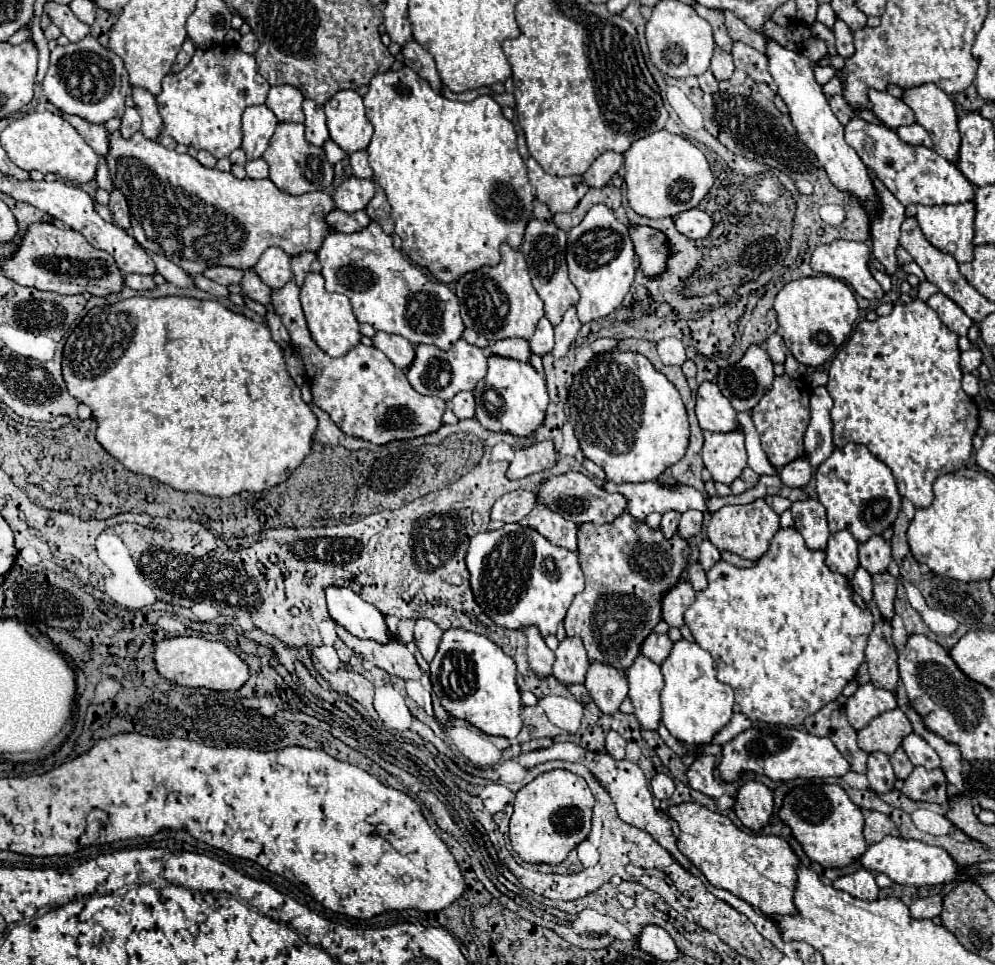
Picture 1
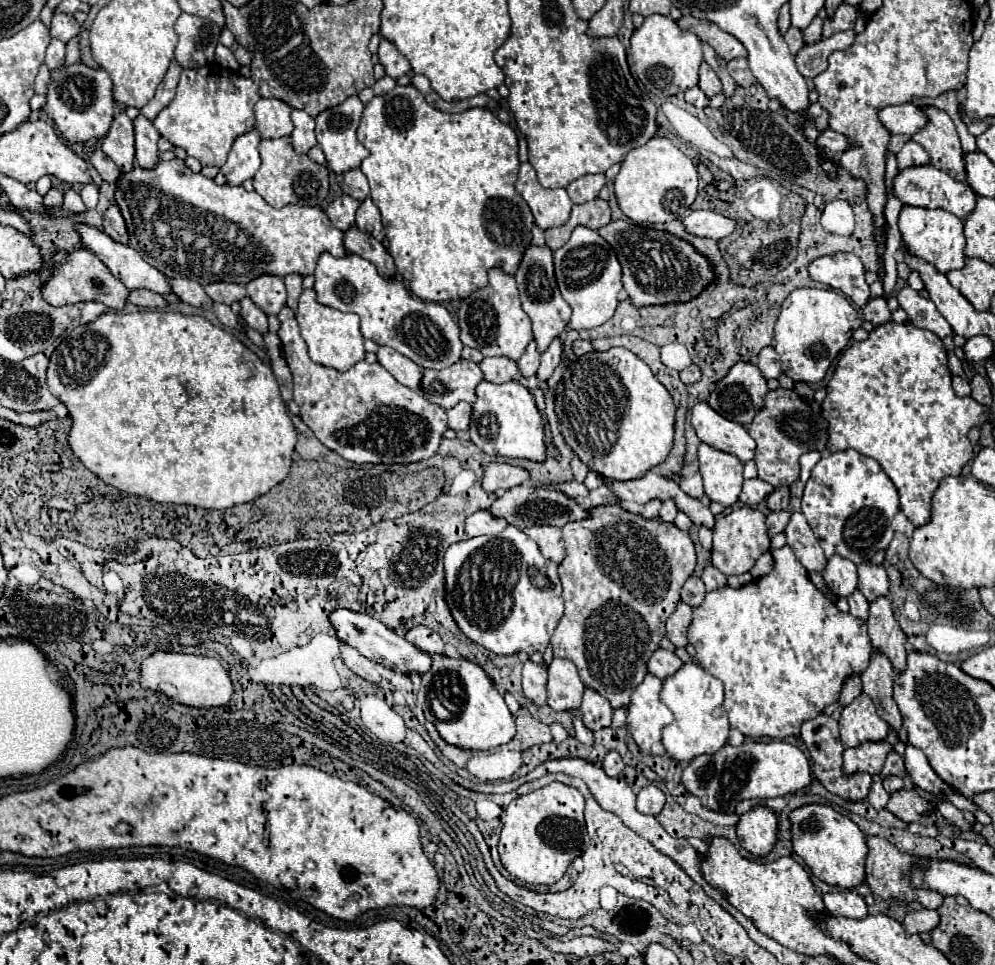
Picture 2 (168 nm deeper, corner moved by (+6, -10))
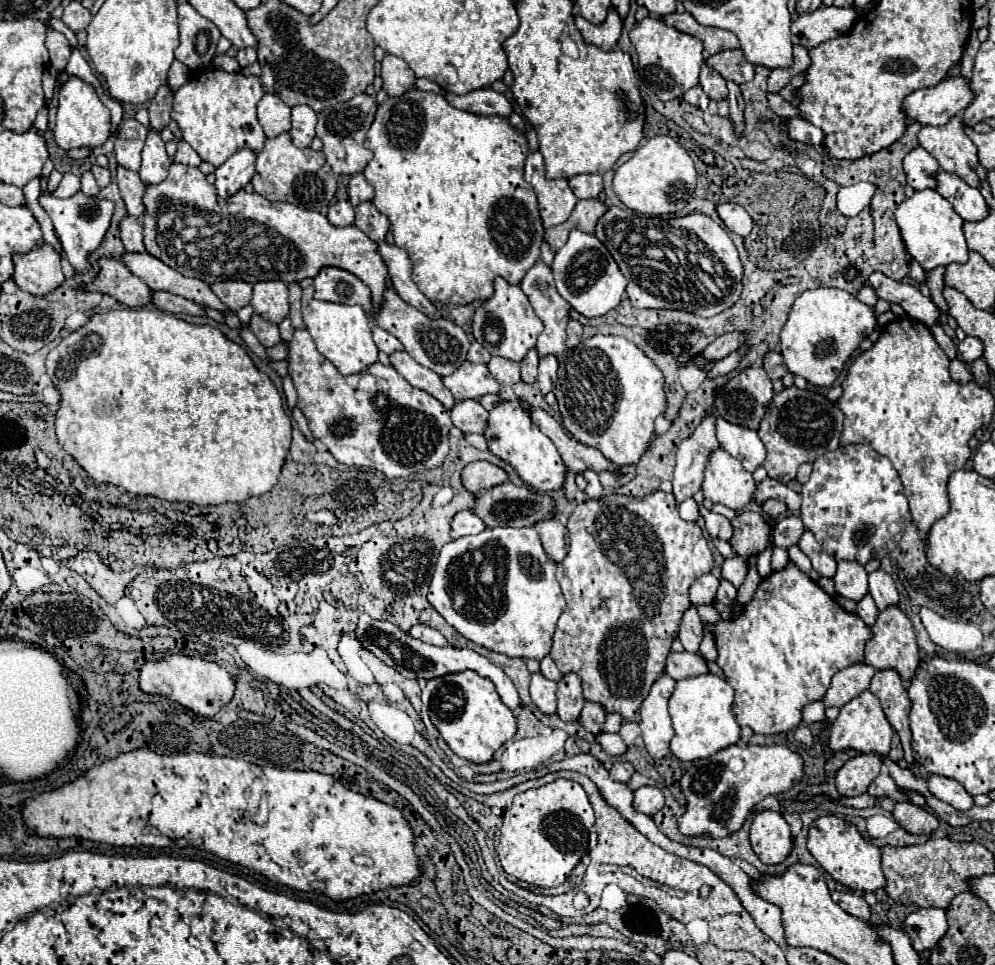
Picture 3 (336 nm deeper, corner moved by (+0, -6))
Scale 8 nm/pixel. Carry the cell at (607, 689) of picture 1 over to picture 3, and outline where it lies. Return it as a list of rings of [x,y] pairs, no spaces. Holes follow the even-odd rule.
[[[588,701],[588,703],[584,705],[582,715],[580,715],[578,721],[586,727],[586,731],[598,735],[600,729],[602,729],[604,719],[606,719],[606,711],[602,709],[602,705],[598,705],[598,703],[590,703],[590,701]]]

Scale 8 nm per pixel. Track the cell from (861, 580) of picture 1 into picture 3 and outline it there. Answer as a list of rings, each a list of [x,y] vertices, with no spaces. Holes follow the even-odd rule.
[[[866,595],[862,601],[858,601],[858,607],[856,607],[856,615],[870,627],[874,621],[876,621],[876,617],[878,617],[878,607],[876,607],[876,603],[874,603],[874,599],[870,597],[870,595]]]

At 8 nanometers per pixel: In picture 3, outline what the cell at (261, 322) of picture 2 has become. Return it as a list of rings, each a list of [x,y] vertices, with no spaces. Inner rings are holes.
[[[252,315],[252,321],[250,321],[250,331],[254,331],[254,335],[258,337],[258,341],[264,345],[264,347],[274,347],[278,345],[282,339],[280,339],[280,333],[278,333],[278,327],[266,319],[262,319],[260,315]]]

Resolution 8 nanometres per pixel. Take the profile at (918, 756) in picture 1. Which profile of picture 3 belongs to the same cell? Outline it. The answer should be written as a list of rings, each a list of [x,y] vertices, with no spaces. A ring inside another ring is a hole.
[[[930,775],[928,787],[930,787],[930,793],[934,797],[938,797],[940,801],[952,805],[958,811],[968,811],[970,807],[974,807],[972,795],[966,793],[964,787],[958,781],[952,781],[952,779],[940,777],[940,775]]]

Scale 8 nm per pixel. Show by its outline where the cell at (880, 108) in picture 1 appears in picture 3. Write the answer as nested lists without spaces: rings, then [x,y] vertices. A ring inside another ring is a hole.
[[[946,75],[938,85],[910,93],[904,101],[904,111],[910,119],[920,121],[922,125],[946,125],[972,101],[974,91],[966,77]]]

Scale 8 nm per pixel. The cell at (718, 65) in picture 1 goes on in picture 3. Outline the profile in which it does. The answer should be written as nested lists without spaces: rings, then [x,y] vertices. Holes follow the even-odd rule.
[[[704,65],[702,71],[700,71],[700,87],[714,101],[720,101],[720,99],[728,97],[726,81],[712,67],[708,67],[708,65]]]

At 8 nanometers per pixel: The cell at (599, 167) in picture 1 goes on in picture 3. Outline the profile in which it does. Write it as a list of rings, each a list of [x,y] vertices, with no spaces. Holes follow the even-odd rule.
[[[574,175],[568,179],[568,183],[578,199],[594,199],[602,191],[600,175]]]

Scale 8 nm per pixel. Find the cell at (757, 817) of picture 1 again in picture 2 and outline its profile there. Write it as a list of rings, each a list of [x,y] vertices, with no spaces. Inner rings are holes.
[[[756,805],[748,813],[740,815],[740,821],[736,823],[736,833],[744,849],[748,849],[752,855],[762,857],[776,843],[778,821],[768,807]]]

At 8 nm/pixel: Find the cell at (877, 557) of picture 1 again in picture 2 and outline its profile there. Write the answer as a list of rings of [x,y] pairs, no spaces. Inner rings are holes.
[[[868,559],[858,565],[858,589],[868,601],[880,595],[888,595],[888,575],[882,565],[874,565]]]

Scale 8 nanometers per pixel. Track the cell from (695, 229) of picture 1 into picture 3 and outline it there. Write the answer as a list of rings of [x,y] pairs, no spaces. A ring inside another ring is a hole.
[[[724,203],[724,205],[718,205],[716,209],[718,209],[720,219],[724,221],[724,225],[726,225],[730,231],[734,231],[734,233],[738,233],[738,235],[742,235],[742,237],[748,237],[748,235],[750,235],[754,223],[752,223],[752,217],[750,217],[740,205]]]

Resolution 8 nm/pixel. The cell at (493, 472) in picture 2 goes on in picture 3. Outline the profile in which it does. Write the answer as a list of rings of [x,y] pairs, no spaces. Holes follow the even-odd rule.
[[[478,461],[478,463],[468,463],[464,469],[462,469],[462,475],[460,475],[460,481],[462,485],[470,491],[470,493],[478,493],[478,489],[490,489],[494,485],[500,485],[504,483],[508,477],[506,473],[488,463],[488,461]]]

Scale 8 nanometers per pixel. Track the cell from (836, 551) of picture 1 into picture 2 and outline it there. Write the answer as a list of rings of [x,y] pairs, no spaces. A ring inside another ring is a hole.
[[[834,555],[832,559],[828,559],[822,575],[826,585],[840,597],[848,597],[858,585],[856,565],[850,559],[844,559],[840,555]]]

